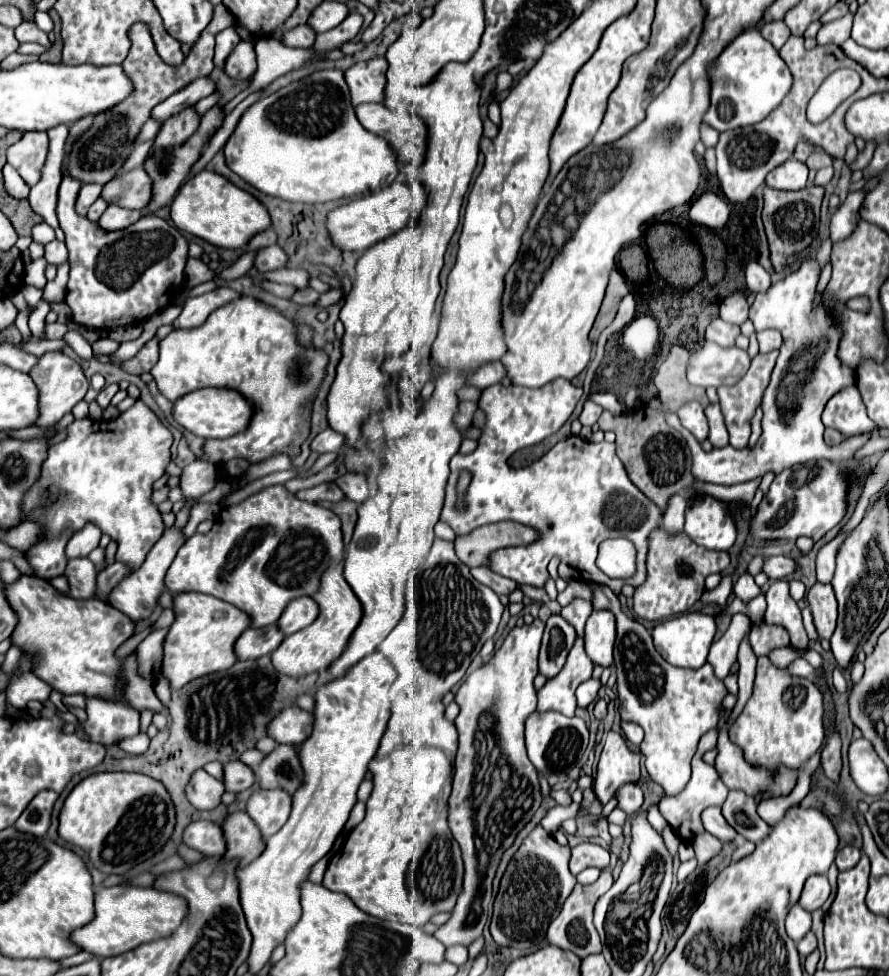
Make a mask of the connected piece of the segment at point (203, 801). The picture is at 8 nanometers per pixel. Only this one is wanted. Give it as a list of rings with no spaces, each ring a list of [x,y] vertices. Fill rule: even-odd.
[[[205,769],[195,771],[193,779],[189,779],[187,787],[185,787],[185,795],[189,799],[189,803],[197,809],[213,809],[221,803],[221,795],[223,795],[225,787],[219,779],[211,777]]]

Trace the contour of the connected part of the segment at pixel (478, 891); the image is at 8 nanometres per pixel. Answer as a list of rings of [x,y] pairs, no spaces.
[[[535,619],[531,625],[511,629],[493,657],[473,671],[455,695],[459,715],[453,723],[459,733],[459,749],[449,797],[449,827],[463,851],[465,883],[451,919],[435,933],[445,947],[469,945],[481,937],[489,905],[493,905],[491,885],[499,861],[541,805],[537,771],[525,751],[523,723],[537,707],[533,679],[543,627],[543,621]]]

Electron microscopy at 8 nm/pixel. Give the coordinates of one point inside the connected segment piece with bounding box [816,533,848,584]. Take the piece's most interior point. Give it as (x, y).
(826, 558)

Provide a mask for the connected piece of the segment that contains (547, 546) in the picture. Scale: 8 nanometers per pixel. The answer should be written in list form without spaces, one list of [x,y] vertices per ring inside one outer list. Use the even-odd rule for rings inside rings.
[[[555,379],[541,387],[541,389],[527,389],[527,387],[505,387],[501,383],[487,387],[481,393],[479,399],[479,409],[485,411],[487,415],[487,423],[483,427],[483,435],[477,441],[477,449],[469,455],[455,455],[451,459],[451,475],[449,475],[449,483],[445,487],[445,503],[441,509],[441,519],[451,525],[451,529],[455,531],[455,535],[469,535],[473,529],[487,525],[487,523],[497,523],[497,521],[507,521],[513,519],[517,523],[535,527],[537,531],[543,533],[543,537],[533,543],[533,545],[521,545],[521,547],[505,547],[499,549],[495,553],[491,553],[489,557],[489,569],[501,577],[513,579],[517,585],[531,585],[531,587],[543,587],[547,581],[547,563],[551,557],[559,557],[561,565],[559,565],[559,575],[561,579],[569,581],[579,579],[579,581],[593,581],[593,583],[601,583],[601,585],[609,585],[615,593],[621,593],[623,585],[633,585],[639,587],[645,581],[645,555],[647,555],[647,535],[653,527],[661,525],[661,509],[651,503],[629,479],[627,479],[627,471],[623,467],[623,463],[619,461],[619,457],[615,455],[615,443],[591,443],[585,441],[580,436],[571,435],[571,437],[560,441],[551,447],[539,461],[535,461],[529,467],[523,469],[511,469],[507,465],[507,459],[525,447],[537,445],[543,439],[547,439],[549,435],[553,435],[555,431],[559,431],[565,421],[571,417],[579,397],[583,395],[583,389],[577,387],[567,379]],[[461,469],[469,469],[473,473],[471,485],[467,489],[467,509],[465,513],[455,509],[455,501],[457,501],[457,493],[455,493],[455,485],[457,485],[457,477]],[[609,537],[625,537],[629,541],[633,541],[635,549],[637,549],[637,571],[633,577],[629,579],[609,579],[597,565],[597,549],[599,543],[609,539]]]

